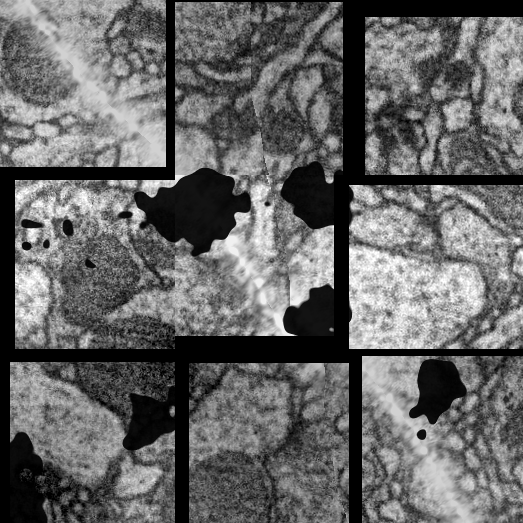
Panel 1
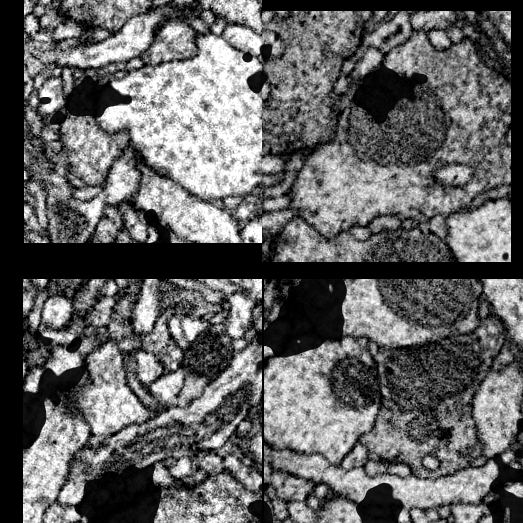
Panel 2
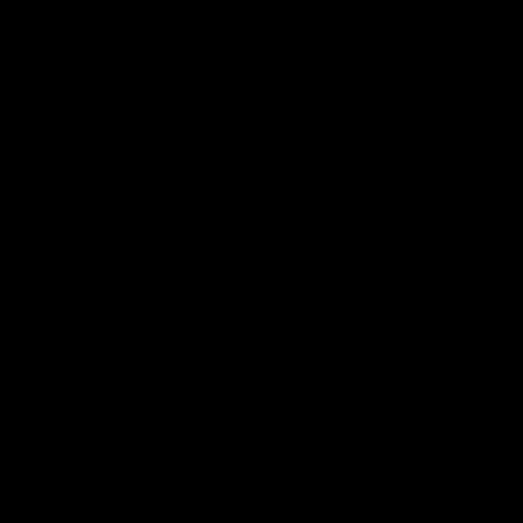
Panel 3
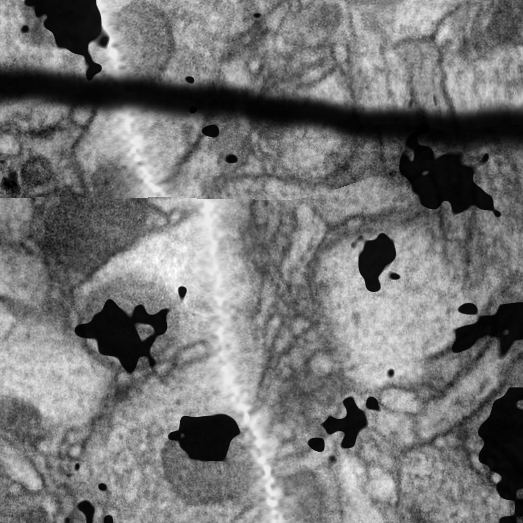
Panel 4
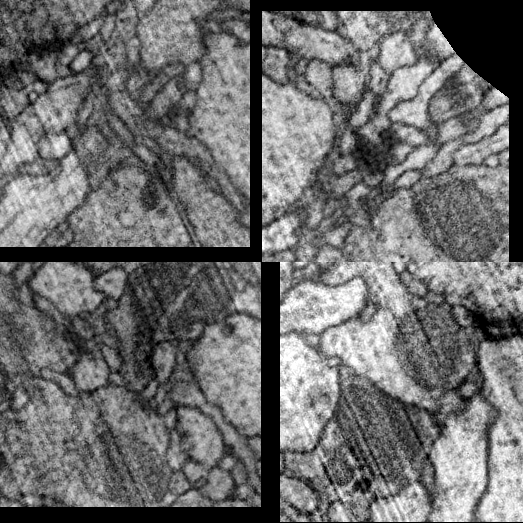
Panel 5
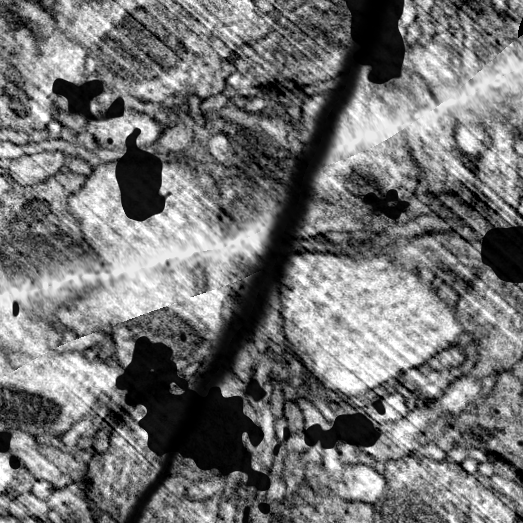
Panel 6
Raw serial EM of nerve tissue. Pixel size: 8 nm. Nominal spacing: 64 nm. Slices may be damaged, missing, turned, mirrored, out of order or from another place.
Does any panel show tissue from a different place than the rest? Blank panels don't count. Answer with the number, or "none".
none

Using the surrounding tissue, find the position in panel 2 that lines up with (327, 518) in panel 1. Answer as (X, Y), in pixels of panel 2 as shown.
(301, 64)

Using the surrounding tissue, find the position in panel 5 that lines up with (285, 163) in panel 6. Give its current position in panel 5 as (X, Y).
(140, 302)

